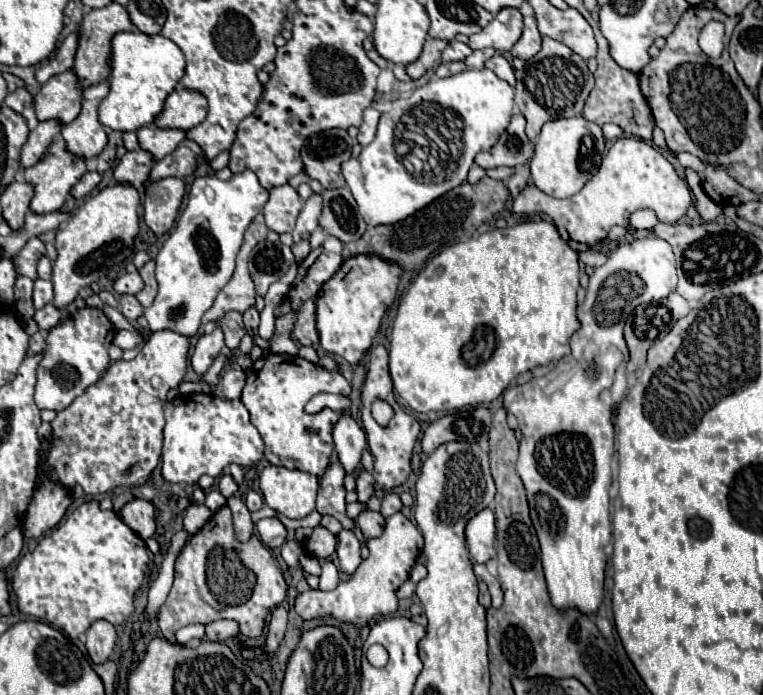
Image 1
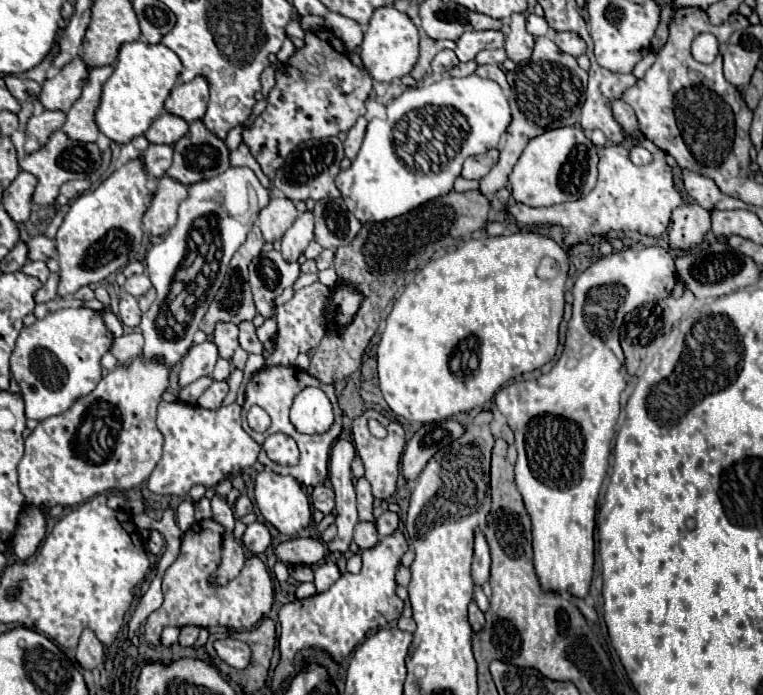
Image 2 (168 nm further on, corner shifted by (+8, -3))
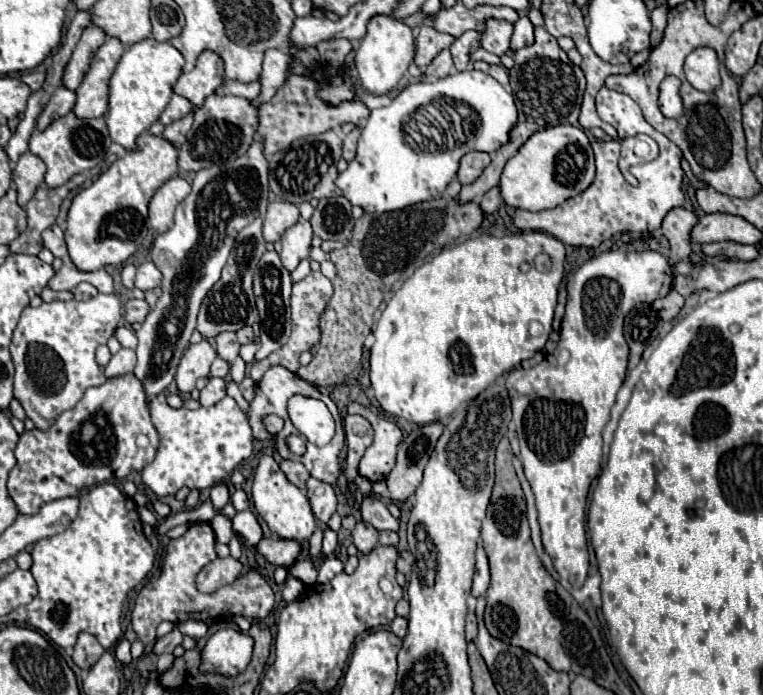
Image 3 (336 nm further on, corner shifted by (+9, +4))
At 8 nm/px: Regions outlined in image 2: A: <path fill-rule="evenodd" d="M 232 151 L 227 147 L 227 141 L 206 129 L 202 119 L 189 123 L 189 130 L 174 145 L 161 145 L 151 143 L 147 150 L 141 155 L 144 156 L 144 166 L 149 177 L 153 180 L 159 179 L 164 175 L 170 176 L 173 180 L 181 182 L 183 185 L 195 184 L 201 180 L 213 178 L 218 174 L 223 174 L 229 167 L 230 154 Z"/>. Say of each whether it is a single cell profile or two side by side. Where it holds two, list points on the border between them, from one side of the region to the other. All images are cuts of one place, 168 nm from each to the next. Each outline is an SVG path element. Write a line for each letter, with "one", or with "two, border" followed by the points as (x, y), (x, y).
A: two, border (174, 145), (172, 161), (165, 171), (166, 174)

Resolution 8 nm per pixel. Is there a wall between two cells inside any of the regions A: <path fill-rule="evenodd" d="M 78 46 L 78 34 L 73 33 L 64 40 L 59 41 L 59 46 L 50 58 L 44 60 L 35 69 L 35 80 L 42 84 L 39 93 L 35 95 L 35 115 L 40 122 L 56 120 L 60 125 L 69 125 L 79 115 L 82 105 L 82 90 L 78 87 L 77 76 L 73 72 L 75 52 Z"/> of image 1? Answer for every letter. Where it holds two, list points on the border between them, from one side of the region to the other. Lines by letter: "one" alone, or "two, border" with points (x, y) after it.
A: two, border (71, 70), (67, 69), (59, 74), (55, 74), (42, 84)

